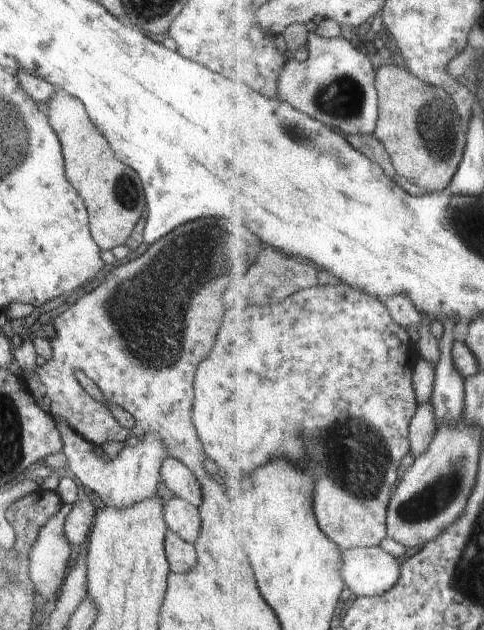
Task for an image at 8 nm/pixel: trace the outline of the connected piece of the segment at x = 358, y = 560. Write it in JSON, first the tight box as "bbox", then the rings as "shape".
{"bbox":[344,547,404,597],"shape":[[[362,547],[344,551],[344,580],[358,597],[377,597],[394,590],[404,566],[385,548]]]}

